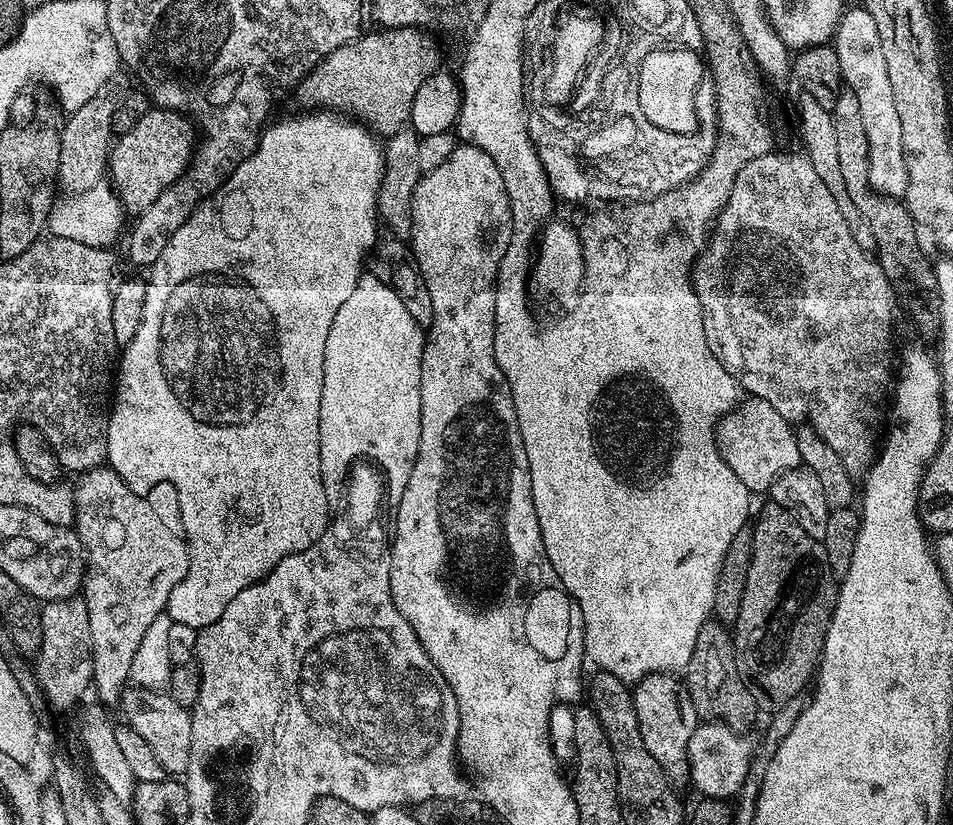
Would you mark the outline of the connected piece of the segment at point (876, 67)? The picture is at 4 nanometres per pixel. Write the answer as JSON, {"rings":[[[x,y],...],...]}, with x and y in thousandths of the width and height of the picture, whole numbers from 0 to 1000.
{"rings":[[[898,7],[885,16],[881,30],[877,33],[875,57],[881,76],[881,91],[889,110],[900,119],[901,136],[905,137],[905,153],[909,158],[911,173],[911,223],[916,233],[937,240],[948,239],[953,224],[951,196],[946,187],[946,148],[942,148],[942,128],[938,128],[938,109],[934,104],[934,90],[930,90],[930,69],[925,67],[925,46],[921,46],[921,32],[917,32],[917,22],[905,7]]]}

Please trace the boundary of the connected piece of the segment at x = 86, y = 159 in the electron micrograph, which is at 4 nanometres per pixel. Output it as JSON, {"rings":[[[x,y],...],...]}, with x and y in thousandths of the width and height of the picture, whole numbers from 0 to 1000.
{"rings":[[[123,90],[115,93],[105,105],[103,114],[99,114],[99,119],[90,124],[90,128],[82,128],[82,133],[70,137],[71,147],[69,144],[66,147],[63,158],[63,190],[59,217],[62,227],[67,227],[71,235],[87,235],[110,217],[115,171],[120,165],[118,139],[128,124],[128,119],[136,110],[135,93],[129,91]]]}

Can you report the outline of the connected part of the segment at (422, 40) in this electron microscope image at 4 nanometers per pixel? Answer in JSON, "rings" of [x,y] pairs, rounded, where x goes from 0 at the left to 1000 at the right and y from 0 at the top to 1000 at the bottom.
{"rings":[[[404,34],[399,39],[379,42],[371,53],[364,53],[339,73],[318,97],[308,114],[323,133],[352,133],[364,138],[385,153],[396,166],[406,167],[419,160],[429,149],[431,128],[439,107],[463,81],[462,63],[452,48],[452,42],[434,34]]]}

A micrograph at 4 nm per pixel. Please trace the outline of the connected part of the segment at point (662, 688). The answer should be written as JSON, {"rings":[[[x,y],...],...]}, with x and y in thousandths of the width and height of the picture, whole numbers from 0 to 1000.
{"rings":[[[687,815],[674,821],[662,835],[669,880],[674,885],[674,899],[678,909],[686,914],[686,924],[695,928],[705,948],[723,944],[722,905],[732,876],[728,850],[724,846],[719,825],[709,823],[714,822],[699,815]]]}

